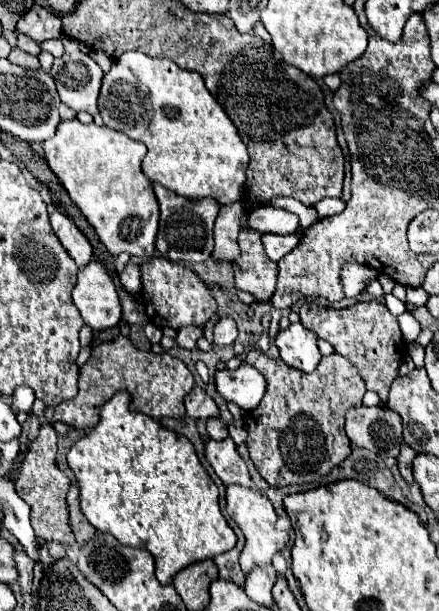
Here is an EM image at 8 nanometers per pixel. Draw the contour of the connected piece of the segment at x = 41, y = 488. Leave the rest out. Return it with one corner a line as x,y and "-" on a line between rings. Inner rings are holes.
50,424
40,426
40,434
30,444
30,450
26,454
26,464
16,482
16,492
26,504
30,504
34,532
46,542
50,540
60,544
74,542
74,532
72,532
72,526
68,524
68,504
66,504
68,486
70,486
70,480
56,468
56,432

